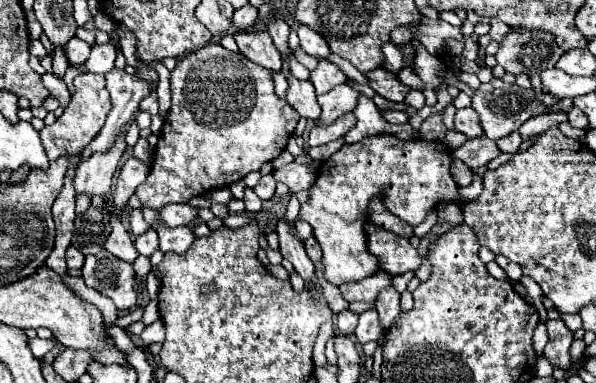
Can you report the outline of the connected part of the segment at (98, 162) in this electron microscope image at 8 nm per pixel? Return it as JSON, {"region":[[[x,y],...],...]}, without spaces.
{"region":[[[127,125],[121,129],[117,137],[117,145],[109,153],[95,153],[87,161],[77,165],[75,179],[73,179],[73,187],[77,193],[87,193],[89,197],[95,197],[95,195],[105,197],[109,193],[113,183],[113,173],[117,171],[119,159],[127,147],[123,137],[125,129]]]}

